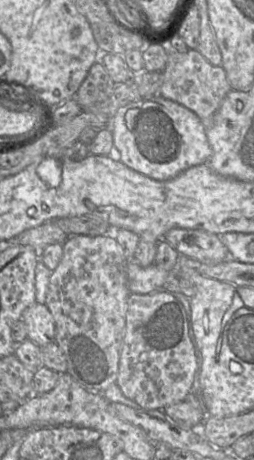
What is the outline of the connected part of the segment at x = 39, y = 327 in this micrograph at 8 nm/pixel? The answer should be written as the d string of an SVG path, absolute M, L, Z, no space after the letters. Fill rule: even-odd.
M35 302L21 316L26 325L27 338L39 347L55 341L55 322L45 304Z

